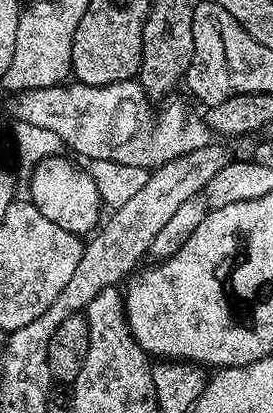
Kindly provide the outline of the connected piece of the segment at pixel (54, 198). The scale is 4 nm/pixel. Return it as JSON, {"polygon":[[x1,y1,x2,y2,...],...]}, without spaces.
{"polygon":[[64,154,42,158,33,166,31,175,27,177,27,199,50,222,62,226,62,230,70,230,77,234,92,234,101,223,100,208,102,201,98,194,98,186,94,186,94,175,75,164,75,159,67,160]]}

